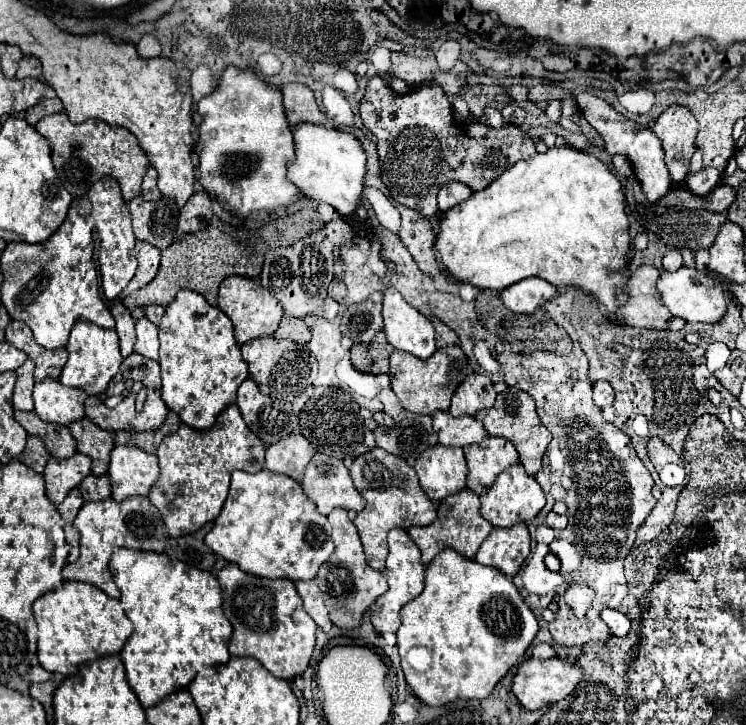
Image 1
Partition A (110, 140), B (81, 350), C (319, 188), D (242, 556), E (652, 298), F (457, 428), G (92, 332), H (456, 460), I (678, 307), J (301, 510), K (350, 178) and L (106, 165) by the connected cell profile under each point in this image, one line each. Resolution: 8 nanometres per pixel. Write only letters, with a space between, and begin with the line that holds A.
A L
B G
C K
D J
E
F
H
I

